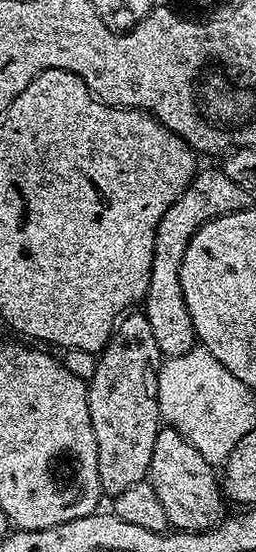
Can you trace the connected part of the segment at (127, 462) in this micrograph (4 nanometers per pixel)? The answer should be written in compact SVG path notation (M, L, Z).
M129 312L122 317L97 360L93 379L87 382L91 428L97 445L99 484L106 495L116 496L127 492L131 484L146 481L157 432L163 426L157 402L159 355L144 312Z

